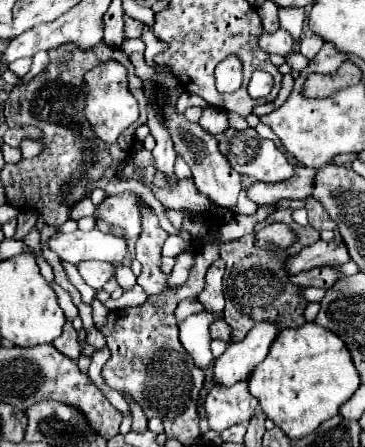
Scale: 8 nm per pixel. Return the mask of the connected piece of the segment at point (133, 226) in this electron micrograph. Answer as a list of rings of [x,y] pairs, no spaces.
[[[123,192],[117,196],[107,196],[99,208],[99,224],[101,232],[107,232],[107,226],[119,226],[125,230],[125,238],[137,238],[141,234],[141,212],[137,212],[139,196],[135,192]]]

